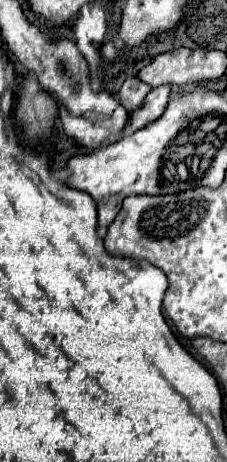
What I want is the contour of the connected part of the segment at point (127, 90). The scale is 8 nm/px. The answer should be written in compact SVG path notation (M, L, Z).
M131 77L131 79L127 79L123 83L123 87L119 91L119 99L121 101L127 101L131 105L131 109L137 109L137 107L141 107L141 103L147 97L149 91L151 91L149 85L141 83L137 77Z

